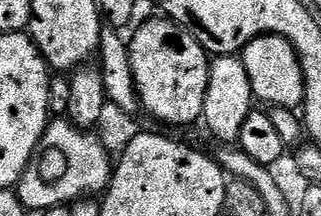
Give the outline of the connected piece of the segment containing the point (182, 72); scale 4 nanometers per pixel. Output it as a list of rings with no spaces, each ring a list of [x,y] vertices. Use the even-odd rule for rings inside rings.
[[[159,18],[160,20],[147,20],[135,32],[135,37],[129,40],[129,62],[133,66],[135,89],[139,95],[142,111],[148,112],[155,120],[163,124],[191,124],[198,121],[203,114],[205,94],[209,86],[209,70],[211,60],[209,54],[189,34],[173,20]]]

